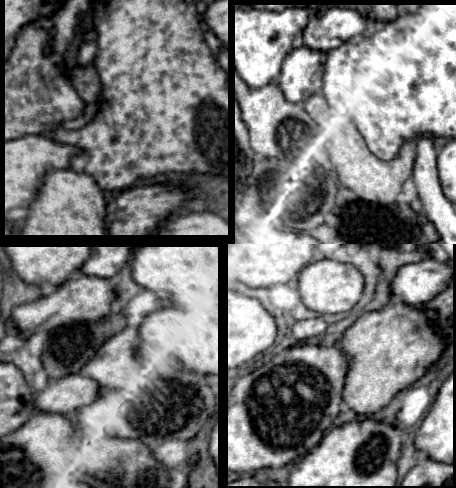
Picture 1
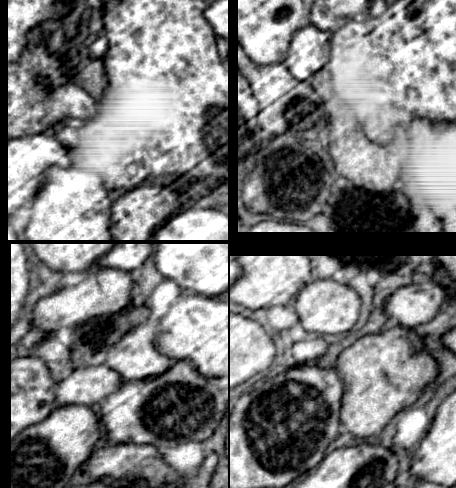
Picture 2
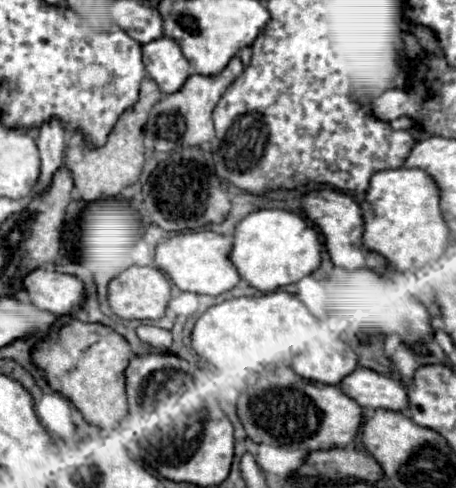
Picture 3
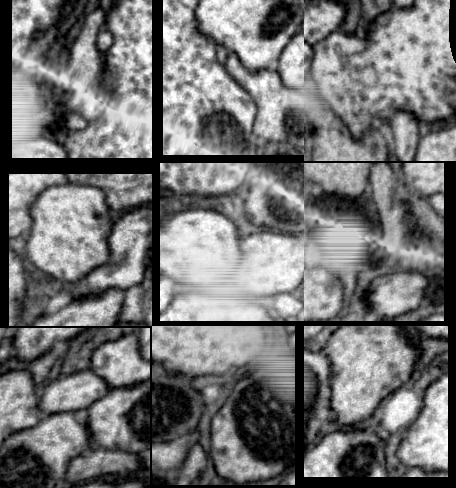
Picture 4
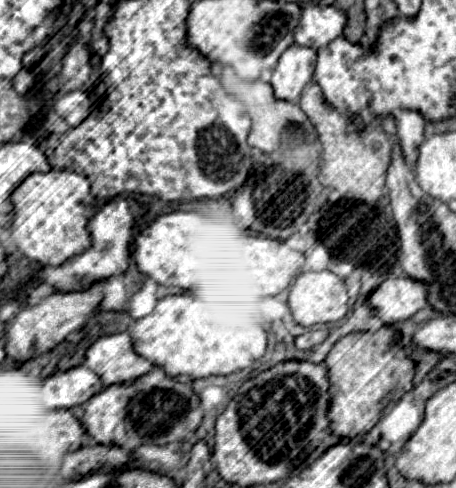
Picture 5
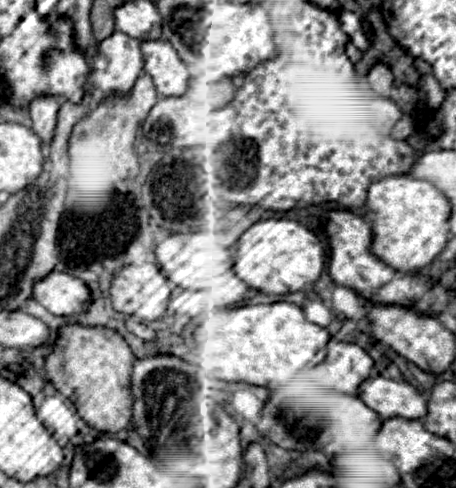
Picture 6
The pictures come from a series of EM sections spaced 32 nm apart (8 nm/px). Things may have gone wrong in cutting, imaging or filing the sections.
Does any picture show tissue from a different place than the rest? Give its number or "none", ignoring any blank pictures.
none

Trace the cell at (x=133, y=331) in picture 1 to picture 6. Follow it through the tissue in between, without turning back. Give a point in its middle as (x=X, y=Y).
(x=345, y=366)

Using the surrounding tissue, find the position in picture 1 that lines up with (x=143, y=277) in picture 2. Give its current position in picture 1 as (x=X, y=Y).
(x=116, y=286)

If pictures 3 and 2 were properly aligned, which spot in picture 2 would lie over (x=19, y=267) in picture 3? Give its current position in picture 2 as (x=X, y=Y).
(x=445, y=281)

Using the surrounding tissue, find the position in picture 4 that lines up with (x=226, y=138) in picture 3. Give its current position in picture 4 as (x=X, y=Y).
(x=241, y=132)

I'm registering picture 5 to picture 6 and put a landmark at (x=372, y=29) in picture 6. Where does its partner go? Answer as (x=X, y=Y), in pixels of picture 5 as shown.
(x=83, y=22)

